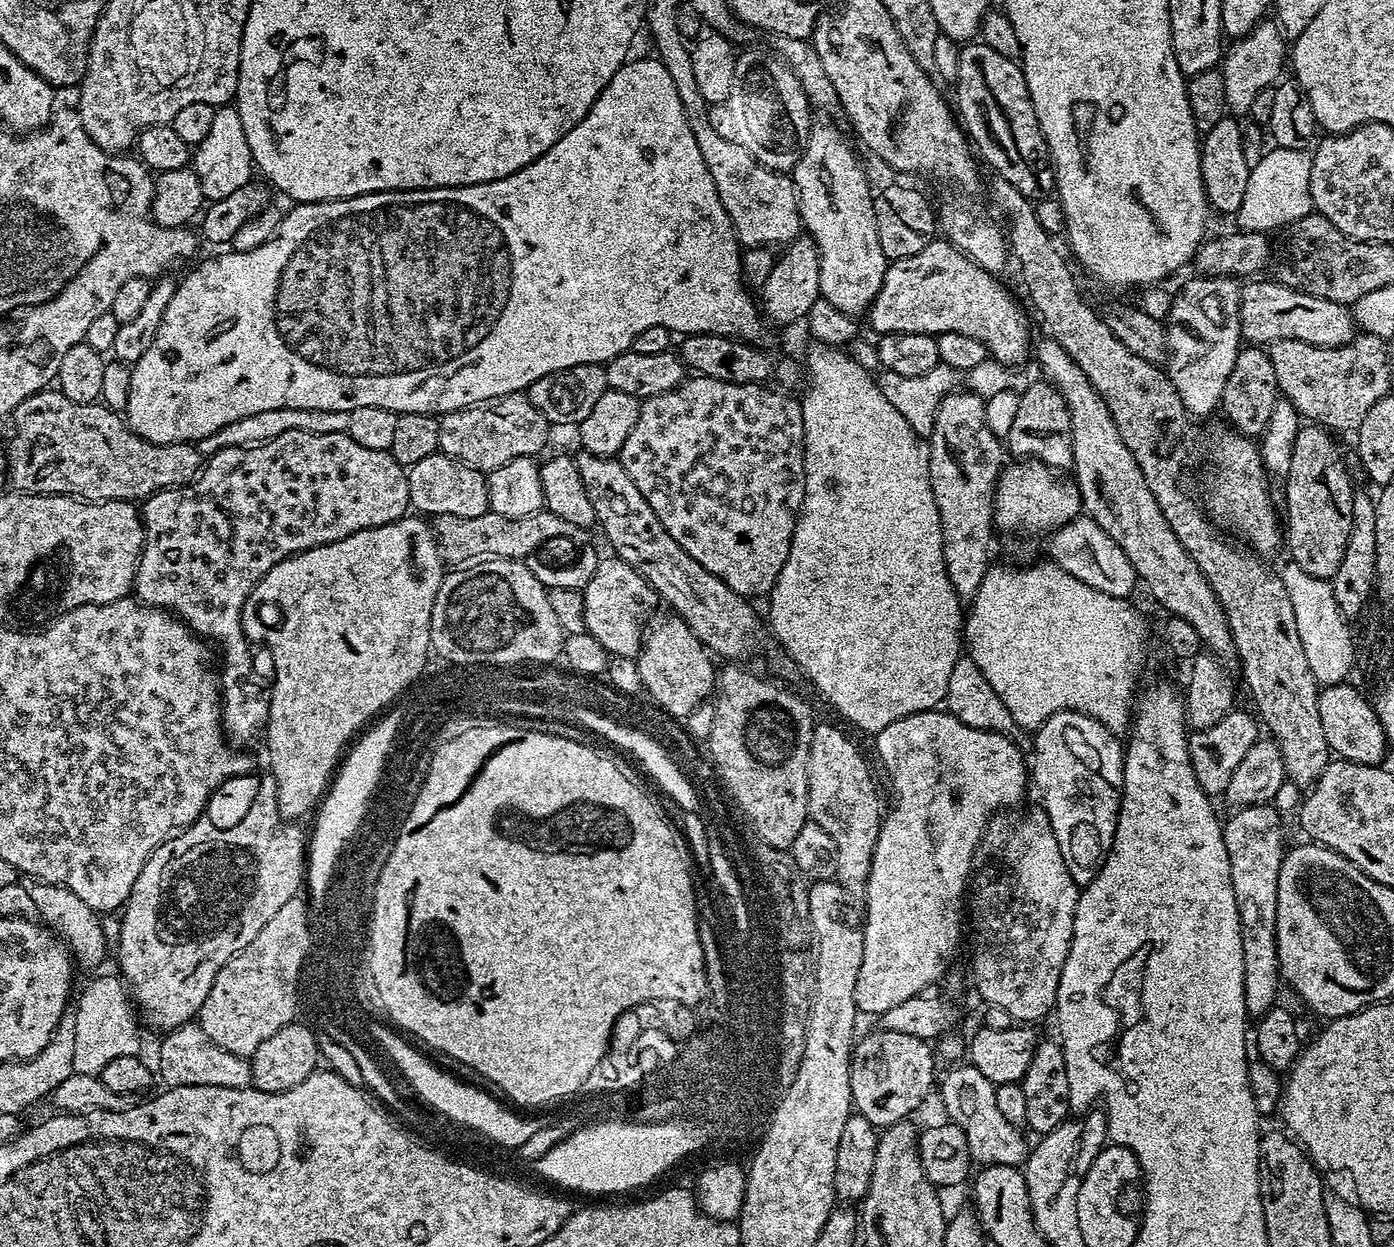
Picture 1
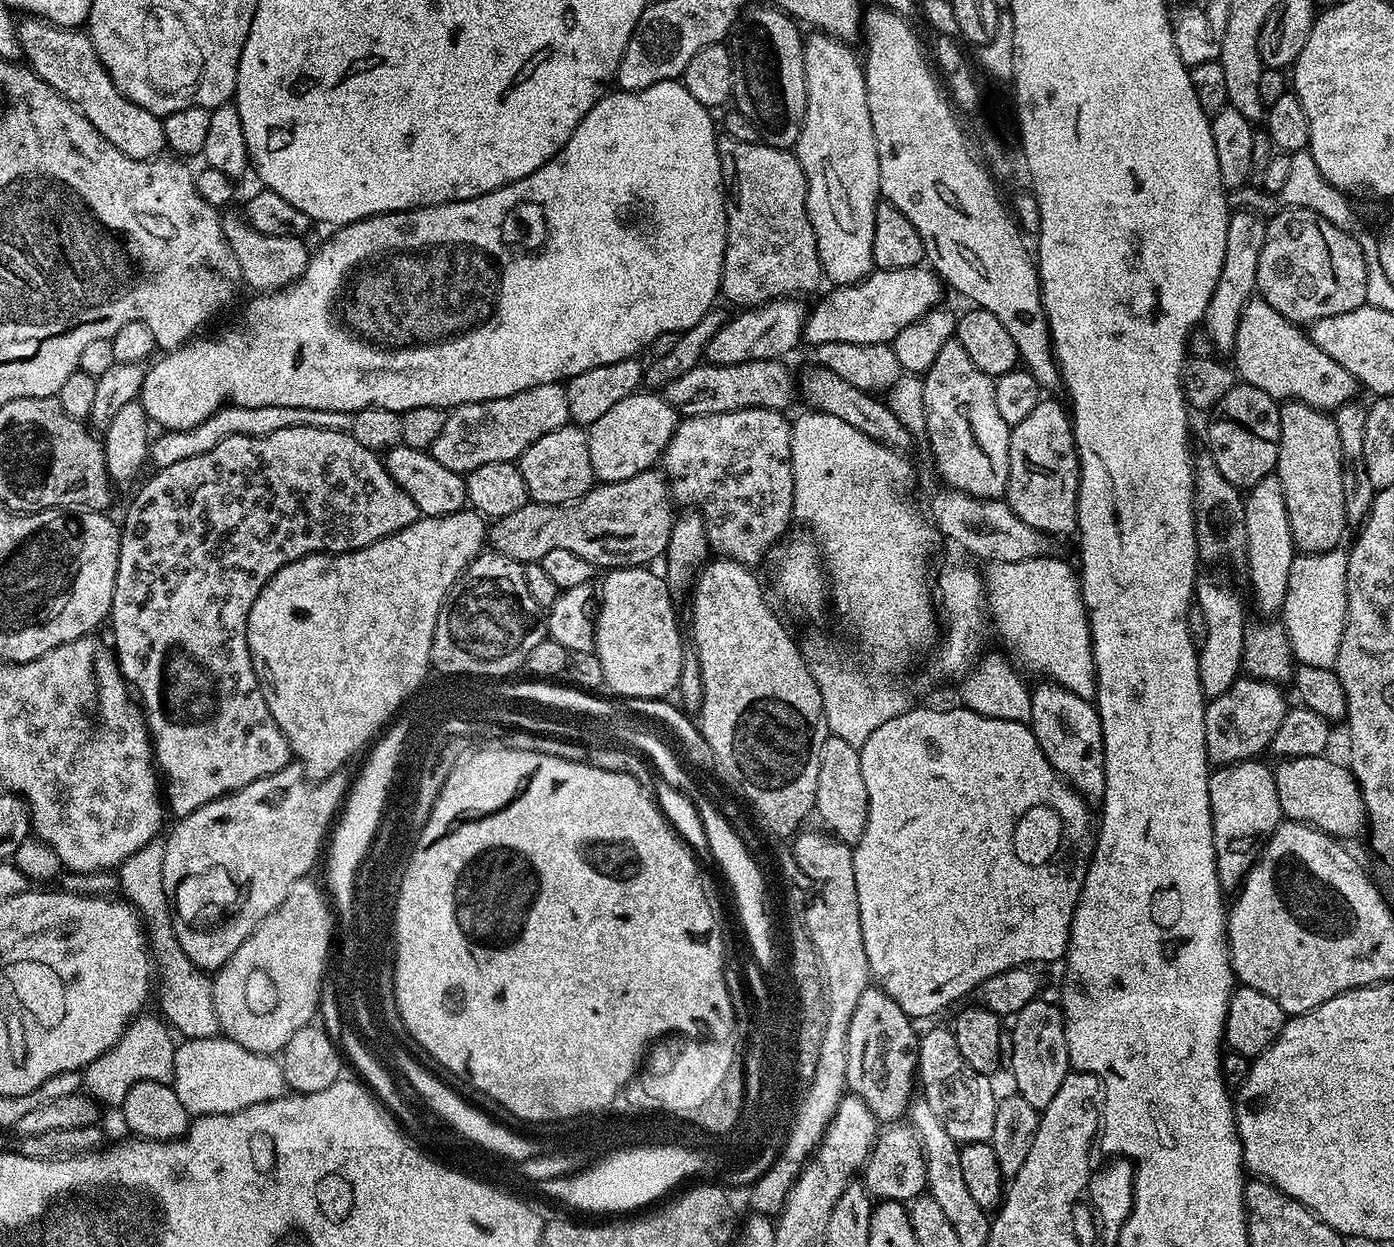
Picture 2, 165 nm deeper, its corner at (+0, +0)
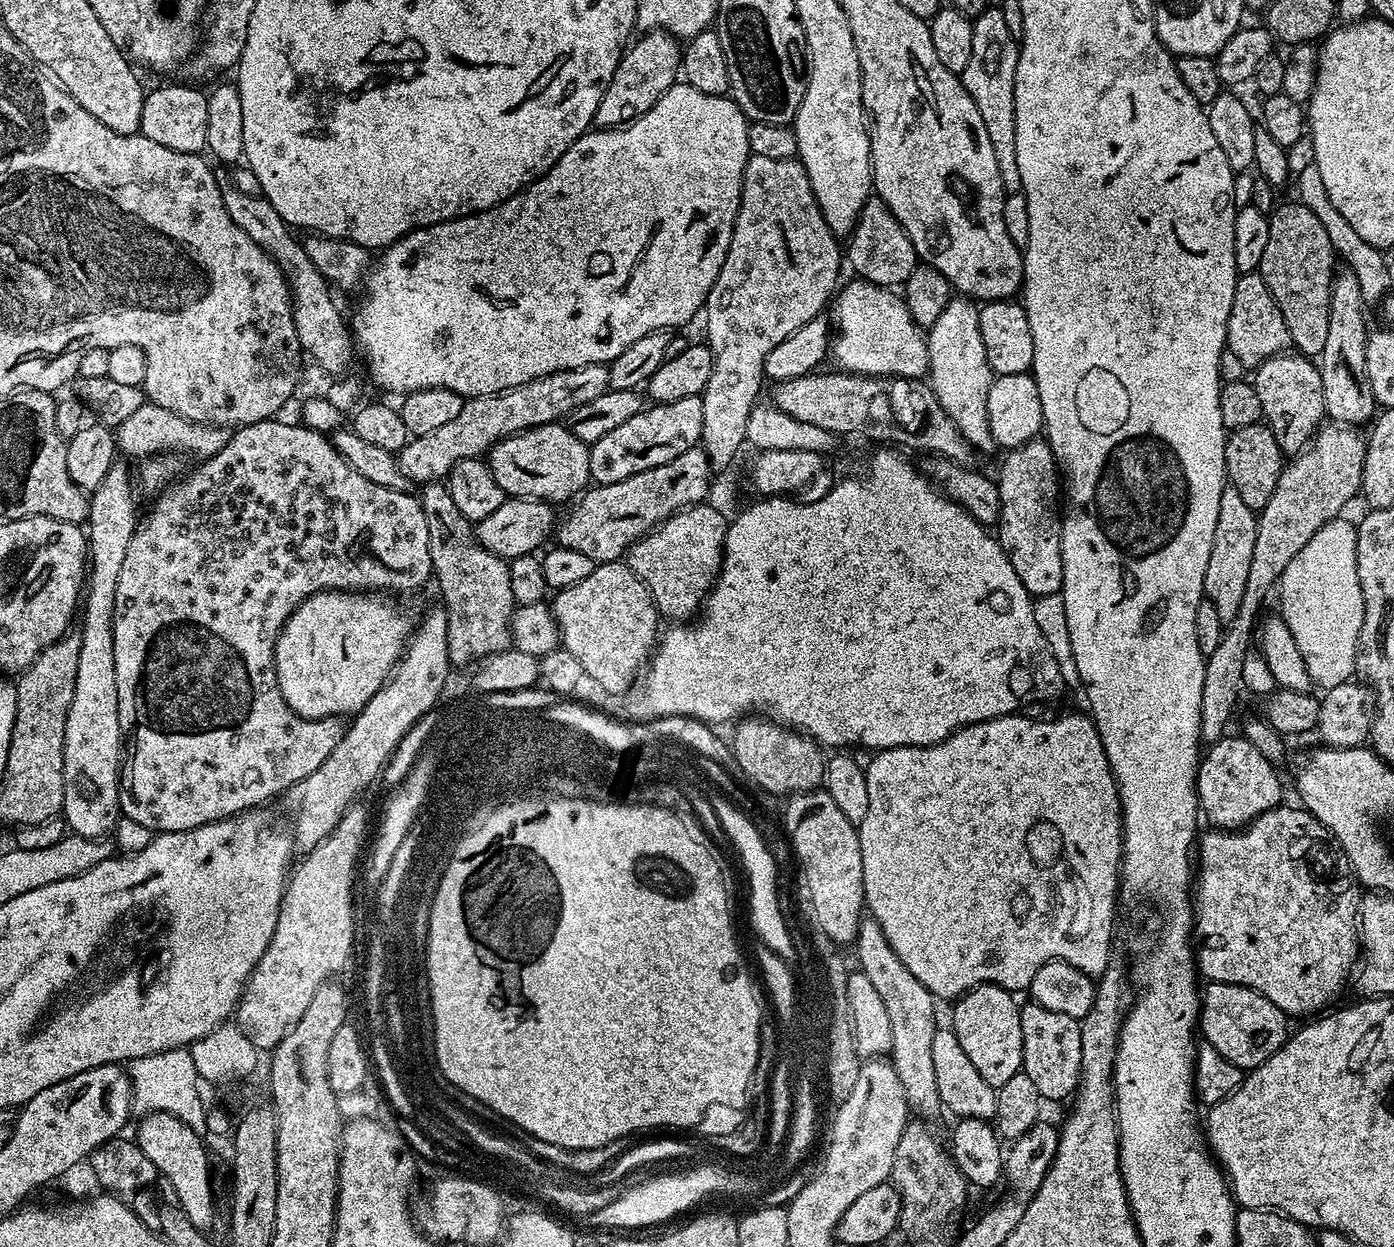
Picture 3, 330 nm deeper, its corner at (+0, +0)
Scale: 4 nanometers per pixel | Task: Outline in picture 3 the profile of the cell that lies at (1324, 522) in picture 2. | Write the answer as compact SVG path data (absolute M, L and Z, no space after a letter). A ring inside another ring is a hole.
M1303 354L1272 356L1255 369L1254 387L1263 419L1271 428L1285 457L1292 458L1304 451L1326 420L1322 398L1322 374L1319 367Z

